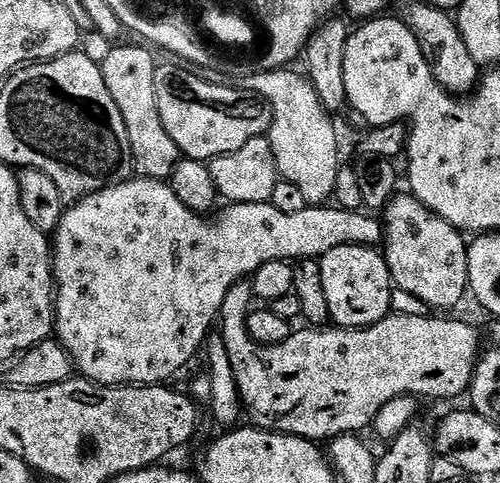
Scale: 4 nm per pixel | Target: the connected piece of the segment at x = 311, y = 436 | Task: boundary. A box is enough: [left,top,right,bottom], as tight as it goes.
[217,280,481,443]

